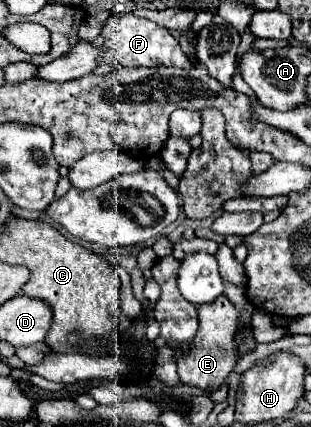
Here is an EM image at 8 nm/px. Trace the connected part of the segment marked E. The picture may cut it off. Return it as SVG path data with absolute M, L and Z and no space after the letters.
M219 295L213 303L205 303L205 307L197 307L197 311L199 329L191 347L177 357L177 373L181 381L191 387L221 387L231 369L237 365L237 345L233 341L233 333L239 323L239 311L225 295Z

